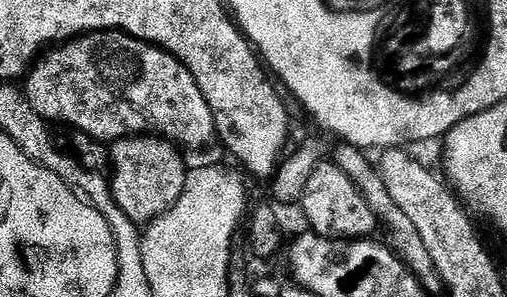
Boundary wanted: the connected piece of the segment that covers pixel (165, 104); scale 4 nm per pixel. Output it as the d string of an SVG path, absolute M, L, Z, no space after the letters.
M85 33L60 44L34 62L33 68L26 74L26 81L26 99L44 121L64 121L72 125L72 130L85 133L100 143L114 143L122 141L124 137L154 135L187 150L199 149L211 140L214 142L217 137L213 111L205 95L201 95L201 87L197 87L190 71L158 45L149 45L146 41L130 37L128 33Z

